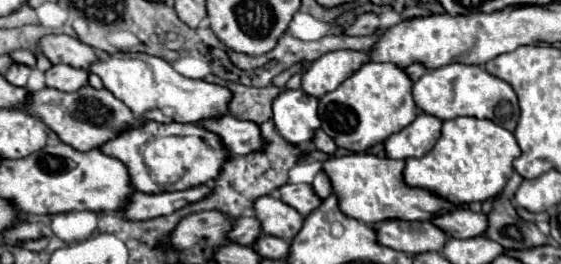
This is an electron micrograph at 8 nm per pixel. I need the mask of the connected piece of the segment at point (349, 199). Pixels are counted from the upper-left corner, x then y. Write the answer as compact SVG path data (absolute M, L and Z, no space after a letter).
M349 153L343 157L329 157L323 161L323 173L329 177L331 191L339 201L339 209L361 223L373 225L385 219L409 219L409 221L429 221L437 213L447 213L455 209L449 201L431 195L425 189L415 189L403 183L403 161L377 157L369 153Z

